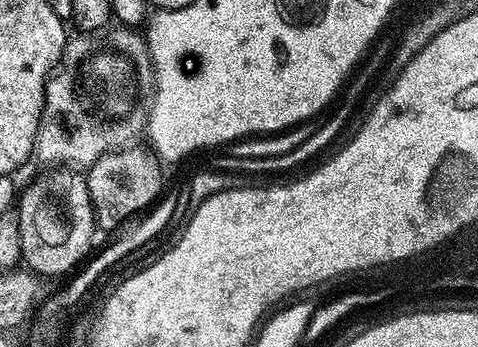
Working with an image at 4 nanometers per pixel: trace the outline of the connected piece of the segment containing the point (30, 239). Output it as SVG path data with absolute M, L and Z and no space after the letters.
M64 170L49 174L52 175L36 183L21 198L19 195L18 213L22 232L20 257L23 265L37 276L68 276L85 261L89 253L92 230L97 229L96 217L92 211L88 180L83 173Z

